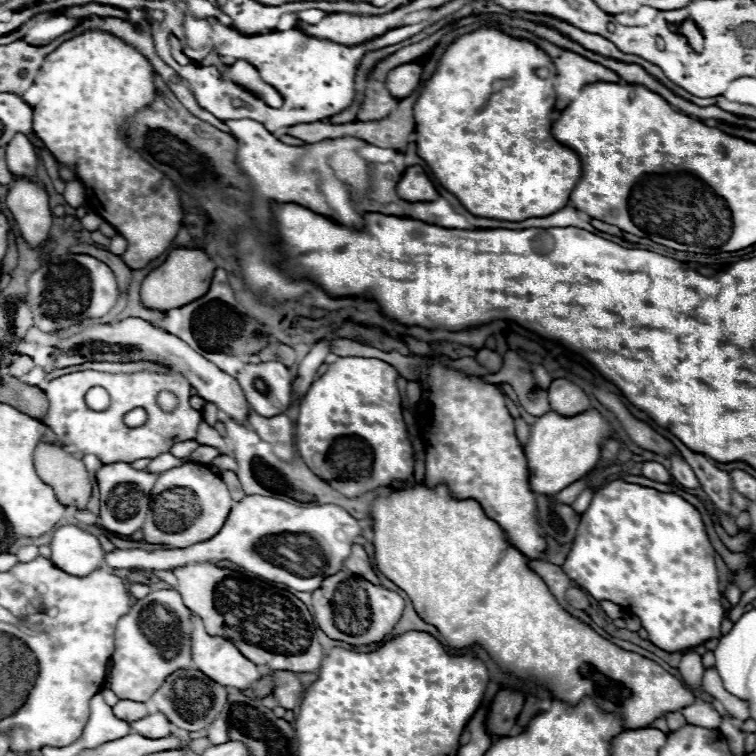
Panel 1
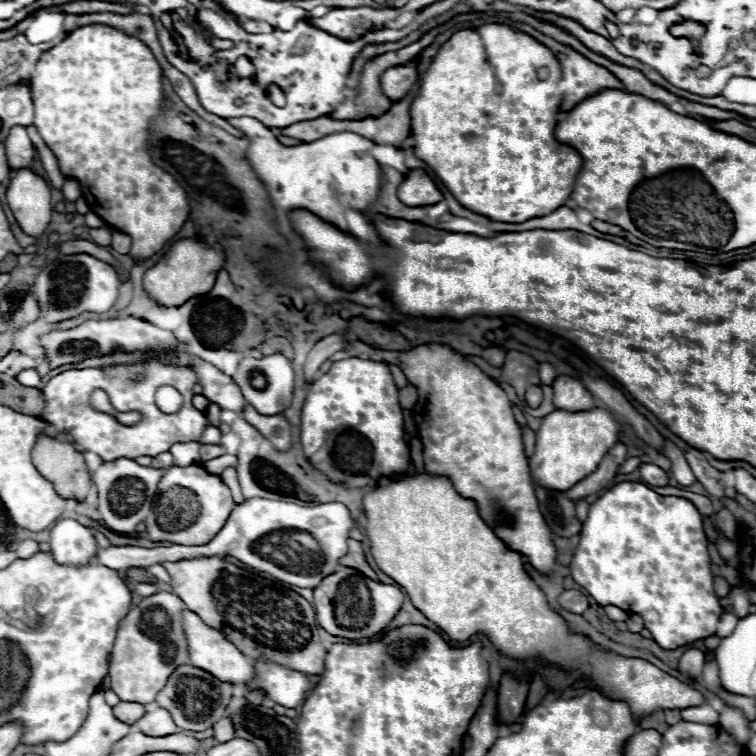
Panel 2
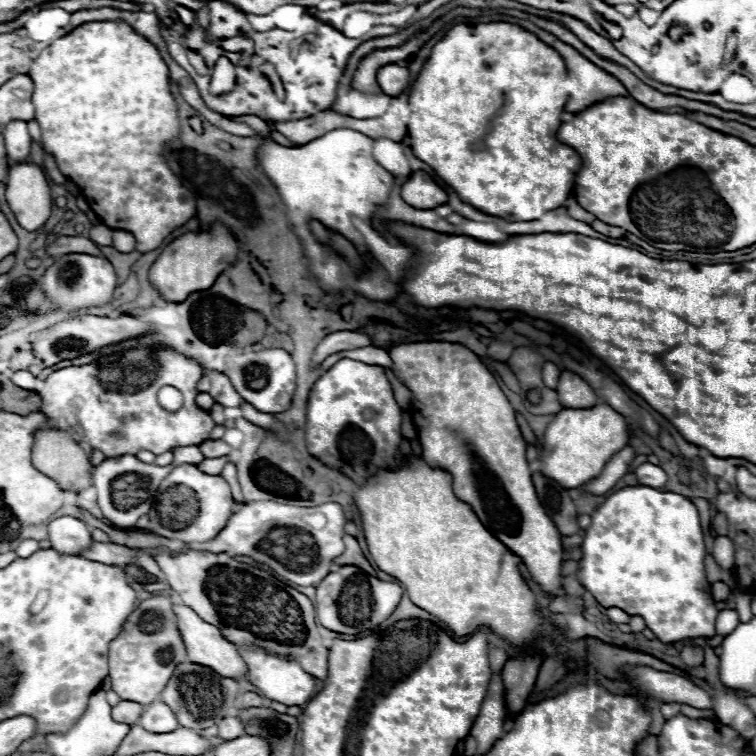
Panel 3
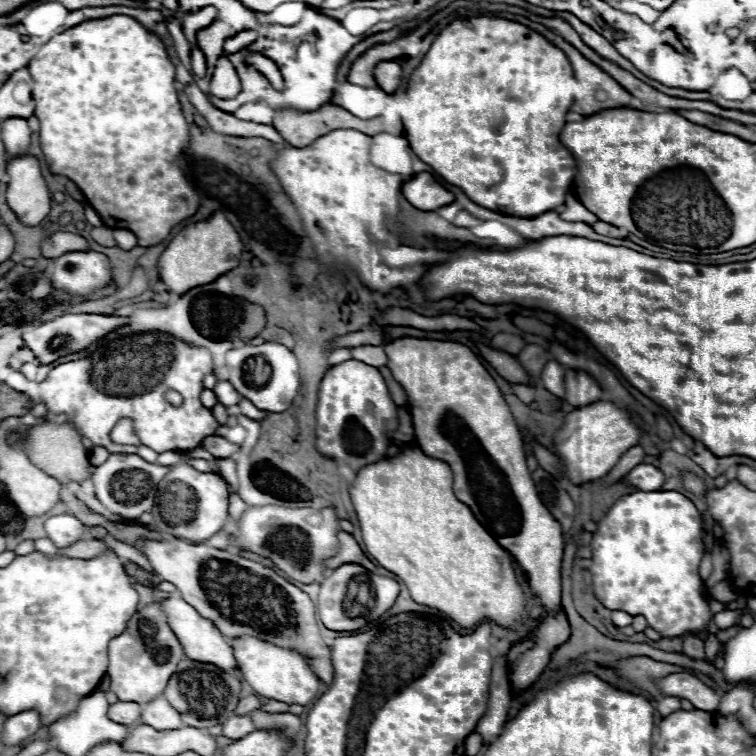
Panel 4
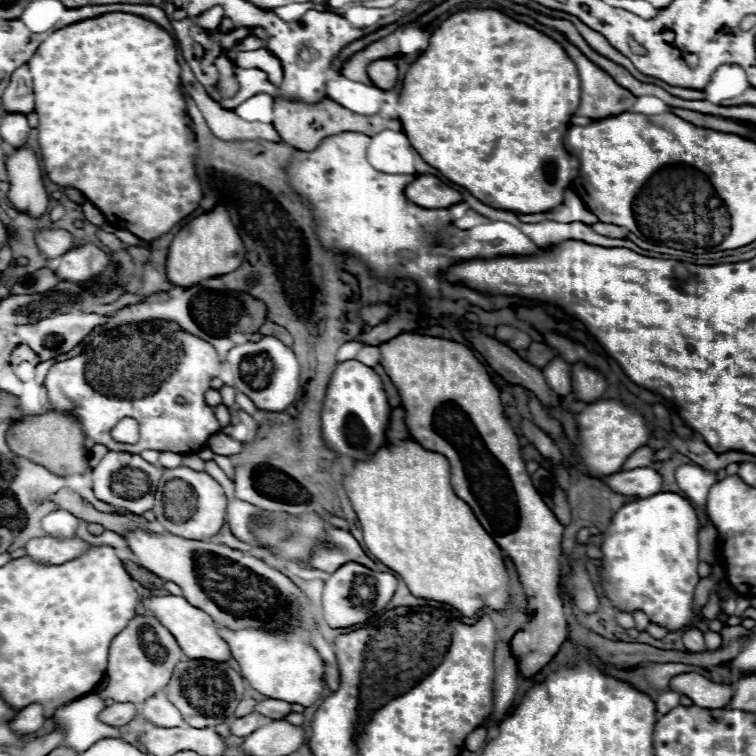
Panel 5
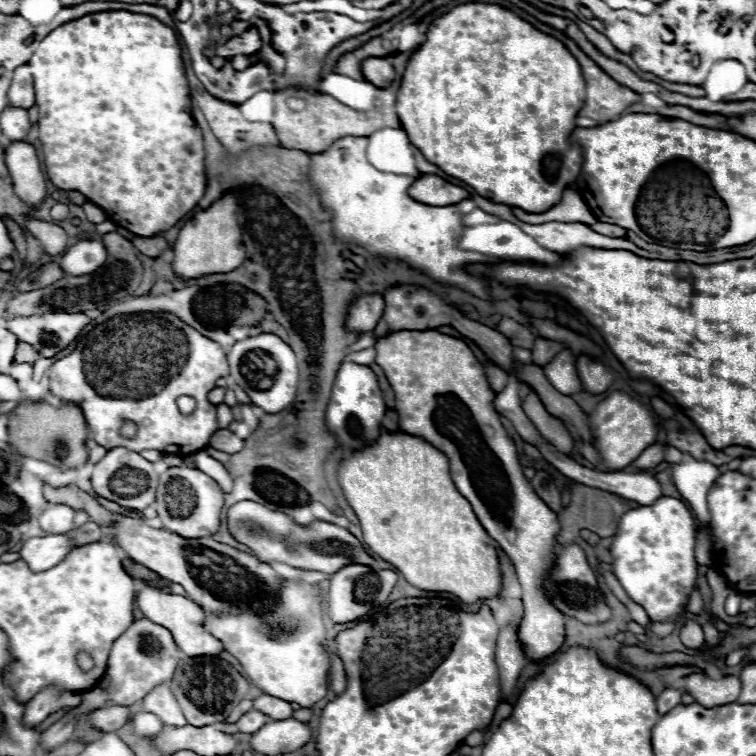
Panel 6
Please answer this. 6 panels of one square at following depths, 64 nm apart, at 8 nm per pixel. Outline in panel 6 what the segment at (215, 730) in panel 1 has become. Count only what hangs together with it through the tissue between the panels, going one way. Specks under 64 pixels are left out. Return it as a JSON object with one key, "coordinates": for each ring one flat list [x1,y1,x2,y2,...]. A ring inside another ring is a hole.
{"coordinates":[[250,710,250,712,246,712,246,714,236,722,236,726,238,726,238,732,254,734,254,732,260,730,260,726,264,726,268,720,270,720,270,718,268,718,266,714,262,714,262,712,258,712,258,710]]}

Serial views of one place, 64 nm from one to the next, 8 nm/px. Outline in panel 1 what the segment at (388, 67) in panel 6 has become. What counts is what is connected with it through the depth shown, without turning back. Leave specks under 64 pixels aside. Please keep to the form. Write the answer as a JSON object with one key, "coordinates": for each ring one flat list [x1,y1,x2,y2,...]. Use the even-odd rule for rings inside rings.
{"coordinates":[[404,64,392,70,386,78,386,88,392,96,396,98,406,98,410,96,422,78,422,66,420,64]]}

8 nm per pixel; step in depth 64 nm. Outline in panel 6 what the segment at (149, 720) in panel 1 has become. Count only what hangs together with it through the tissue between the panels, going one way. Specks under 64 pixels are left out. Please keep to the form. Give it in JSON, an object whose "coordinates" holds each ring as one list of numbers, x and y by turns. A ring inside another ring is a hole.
{"coordinates":[[160,684,148,694,142,700,142,710,156,714,164,726,184,726,186,724,182,710,178,702,174,700,168,684]]}

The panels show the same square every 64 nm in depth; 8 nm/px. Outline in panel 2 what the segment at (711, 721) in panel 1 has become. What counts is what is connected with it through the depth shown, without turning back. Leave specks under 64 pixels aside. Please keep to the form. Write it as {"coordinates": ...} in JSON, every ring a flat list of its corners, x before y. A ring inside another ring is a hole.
{"coordinates":[[690,706,690,708,682,708,682,718,688,722,700,722,700,724,708,724,708,726,716,726,718,724,718,712,710,706]]}

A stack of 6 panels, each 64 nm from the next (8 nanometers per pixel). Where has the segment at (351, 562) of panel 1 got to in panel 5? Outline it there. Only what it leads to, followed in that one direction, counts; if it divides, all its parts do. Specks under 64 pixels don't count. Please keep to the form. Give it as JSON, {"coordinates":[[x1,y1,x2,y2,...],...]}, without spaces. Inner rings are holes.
{"coordinates":[[328,528,328,540,322,542,320,546,316,546,310,562,314,568,318,568,322,572,334,572,342,564,348,564,348,562,358,562,372,570,376,568,376,562,372,562,364,554,364,550,356,542,356,538,350,532,340,530,340,528]]}

